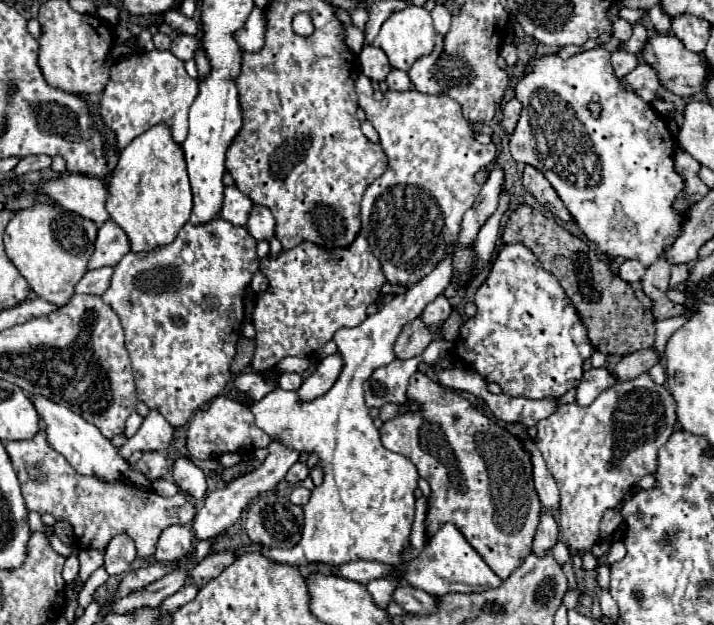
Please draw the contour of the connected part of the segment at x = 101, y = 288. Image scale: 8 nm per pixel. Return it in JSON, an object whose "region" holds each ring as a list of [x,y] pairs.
{"region":[[[105,266],[105,268],[97,268],[97,270],[89,270],[75,286],[75,294],[97,294],[101,296],[111,282],[111,274],[113,268]]]}

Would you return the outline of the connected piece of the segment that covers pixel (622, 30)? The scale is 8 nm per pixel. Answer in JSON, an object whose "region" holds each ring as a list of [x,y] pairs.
{"region":[[[617,18],[617,20],[613,22],[613,36],[615,36],[619,42],[629,40],[629,38],[631,38],[631,24],[625,22],[625,20],[621,20],[621,18]]]}

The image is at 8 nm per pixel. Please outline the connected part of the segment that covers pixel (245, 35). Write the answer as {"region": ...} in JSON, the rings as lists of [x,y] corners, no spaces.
{"region":[[[253,8],[251,16],[247,18],[245,26],[235,34],[235,40],[245,52],[259,52],[265,44],[265,30],[267,30],[267,20],[265,20],[265,10]]]}

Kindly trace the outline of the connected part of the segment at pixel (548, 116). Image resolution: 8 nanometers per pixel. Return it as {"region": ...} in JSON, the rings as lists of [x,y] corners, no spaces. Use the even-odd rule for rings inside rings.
{"region":[[[593,48],[593,50],[585,50],[581,54],[575,54],[571,58],[561,58],[559,54],[541,54],[541,56],[533,56],[527,60],[527,66],[525,66],[525,72],[523,76],[517,80],[517,86],[515,86],[515,96],[519,98],[519,102],[523,104],[523,110],[521,110],[521,116],[519,116],[519,122],[517,122],[517,128],[515,132],[511,134],[511,140],[509,140],[509,148],[511,148],[511,156],[515,162],[523,162],[523,164],[529,164],[529,166],[535,166],[539,172],[545,174],[545,178],[553,184],[555,192],[559,194],[559,198],[565,202],[565,206],[569,208],[571,216],[575,218],[577,226],[583,230],[583,234],[595,242],[599,246],[601,252],[609,254],[609,256],[625,256],[625,258],[633,258],[633,260],[639,260],[641,264],[645,266],[651,266],[659,254],[665,250],[665,246],[669,246],[681,232],[681,224],[683,224],[683,218],[679,218],[673,210],[671,210],[671,204],[675,198],[683,196],[683,180],[679,174],[673,172],[673,154],[675,154],[675,136],[669,132],[667,128],[667,122],[665,118],[661,120],[659,114],[651,108],[651,104],[643,102],[635,92],[631,90],[625,90],[621,86],[621,80],[613,74],[613,68],[611,68],[611,52],[605,50],[605,48]],[[589,102],[599,102],[603,112],[601,112],[601,118],[595,120],[591,118],[589,110],[587,110],[587,104]]]}

